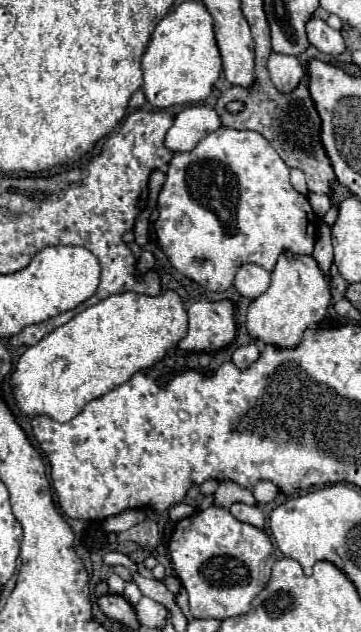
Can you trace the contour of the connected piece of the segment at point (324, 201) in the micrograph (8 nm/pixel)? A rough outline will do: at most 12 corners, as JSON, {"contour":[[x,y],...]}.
{"contour":[[309,194],[311,208],[319,218],[331,208],[325,194]]}

